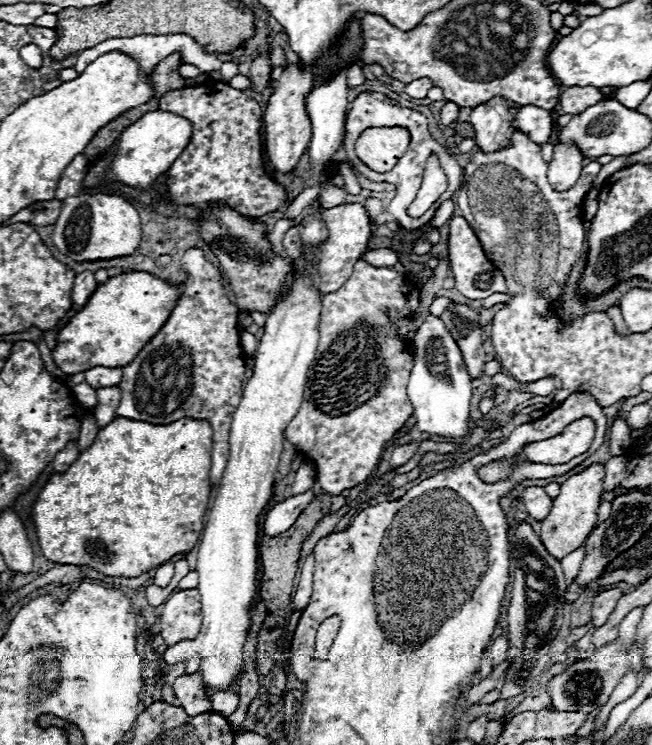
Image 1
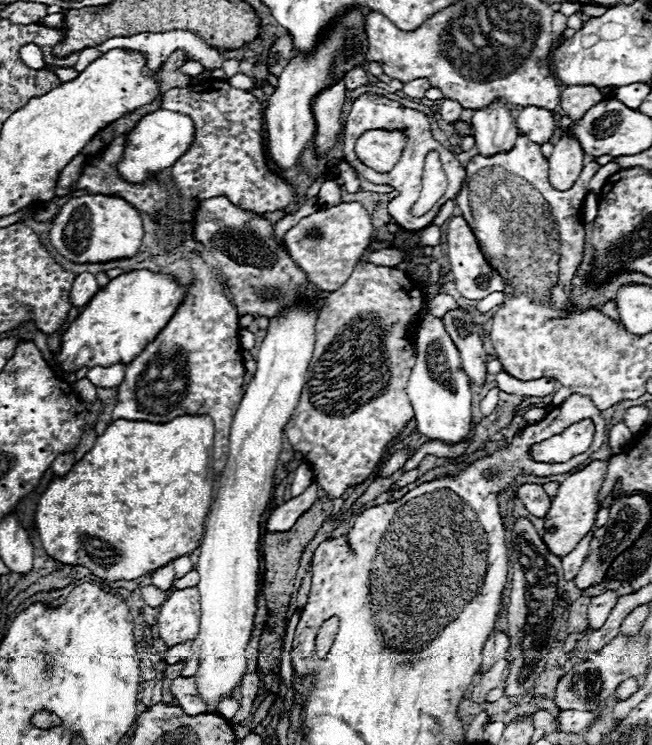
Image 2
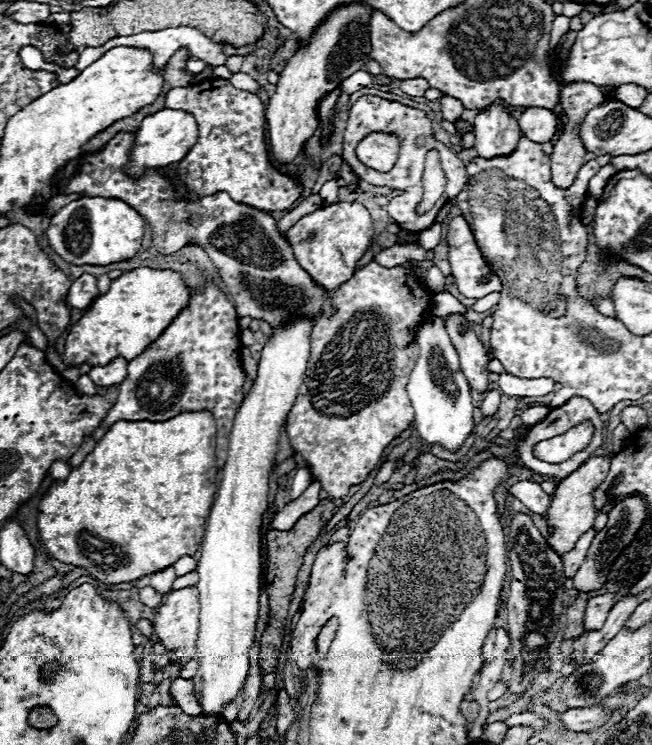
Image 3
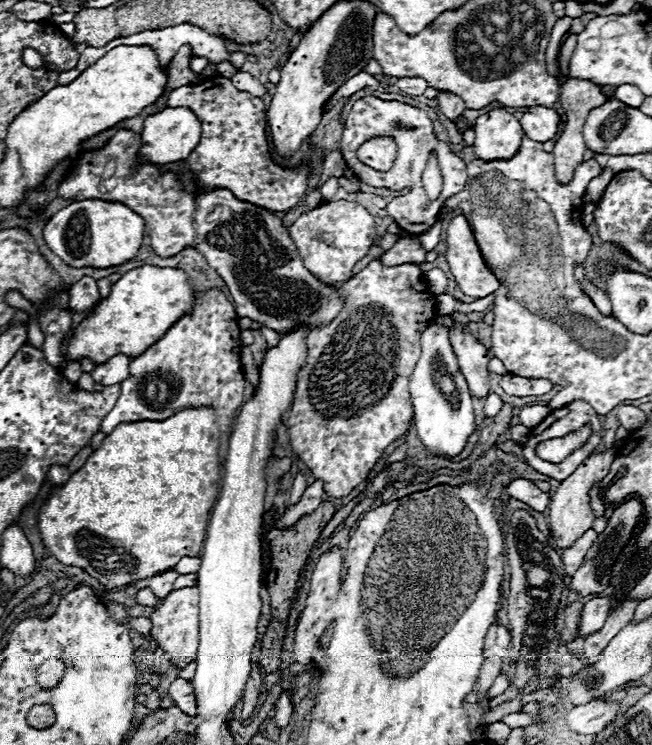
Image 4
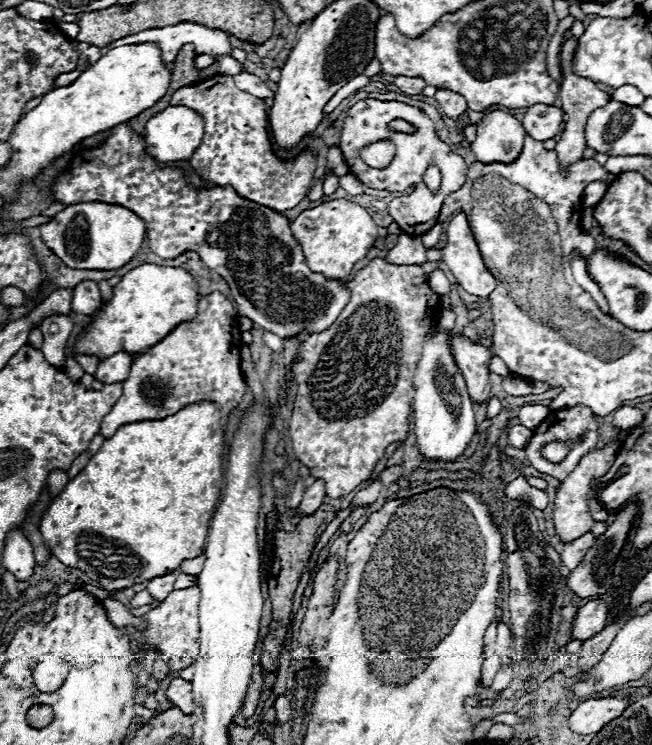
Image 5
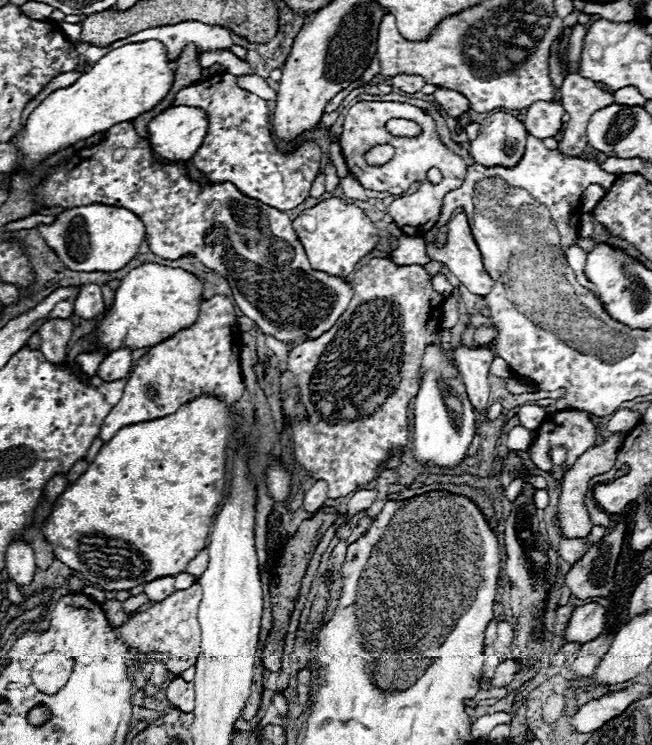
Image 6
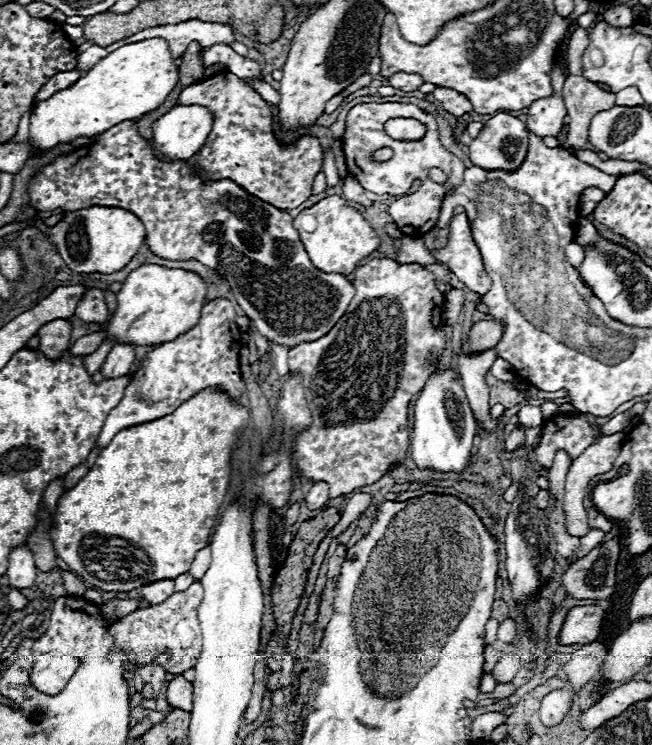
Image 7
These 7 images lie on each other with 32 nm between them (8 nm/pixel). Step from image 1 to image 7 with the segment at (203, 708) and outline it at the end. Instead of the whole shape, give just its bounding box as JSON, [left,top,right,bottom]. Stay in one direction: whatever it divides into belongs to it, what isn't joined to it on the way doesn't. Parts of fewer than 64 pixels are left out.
[166,674,192,710]

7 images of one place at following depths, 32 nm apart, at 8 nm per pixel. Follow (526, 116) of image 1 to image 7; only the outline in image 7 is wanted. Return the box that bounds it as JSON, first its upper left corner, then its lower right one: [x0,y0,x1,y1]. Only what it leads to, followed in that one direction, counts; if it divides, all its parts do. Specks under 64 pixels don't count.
[526,64,566,138]

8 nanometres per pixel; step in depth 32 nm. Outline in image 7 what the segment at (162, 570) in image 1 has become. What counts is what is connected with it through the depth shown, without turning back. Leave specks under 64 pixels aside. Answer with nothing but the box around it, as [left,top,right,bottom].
[142,580,174,606]

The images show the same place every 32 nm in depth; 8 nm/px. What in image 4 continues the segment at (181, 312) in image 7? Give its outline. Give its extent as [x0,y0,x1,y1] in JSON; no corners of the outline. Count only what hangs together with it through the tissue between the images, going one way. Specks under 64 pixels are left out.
[66,264,196,364]

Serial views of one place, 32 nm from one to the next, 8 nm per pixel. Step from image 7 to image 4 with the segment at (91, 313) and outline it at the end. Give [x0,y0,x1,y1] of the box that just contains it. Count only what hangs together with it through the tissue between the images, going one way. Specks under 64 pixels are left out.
[70,278,100,312]

